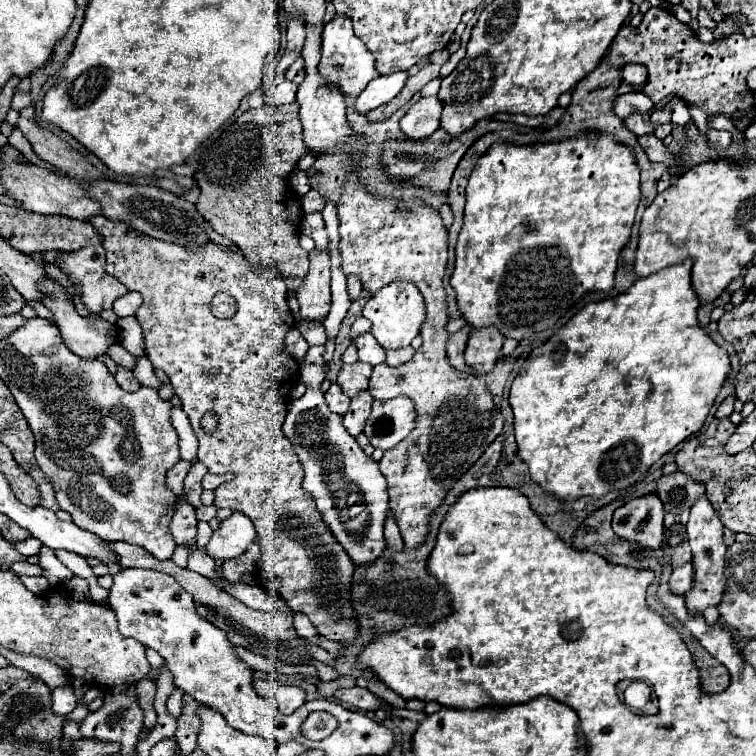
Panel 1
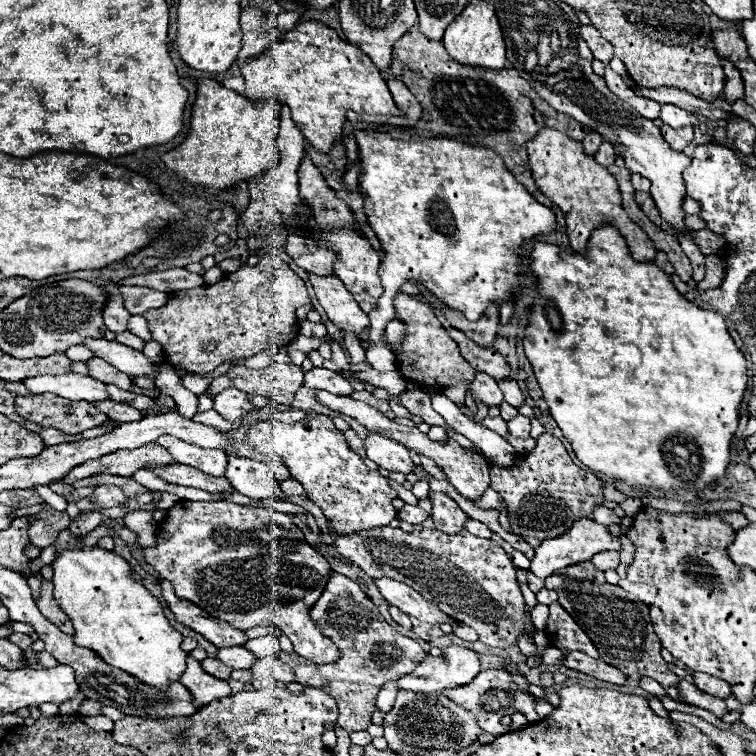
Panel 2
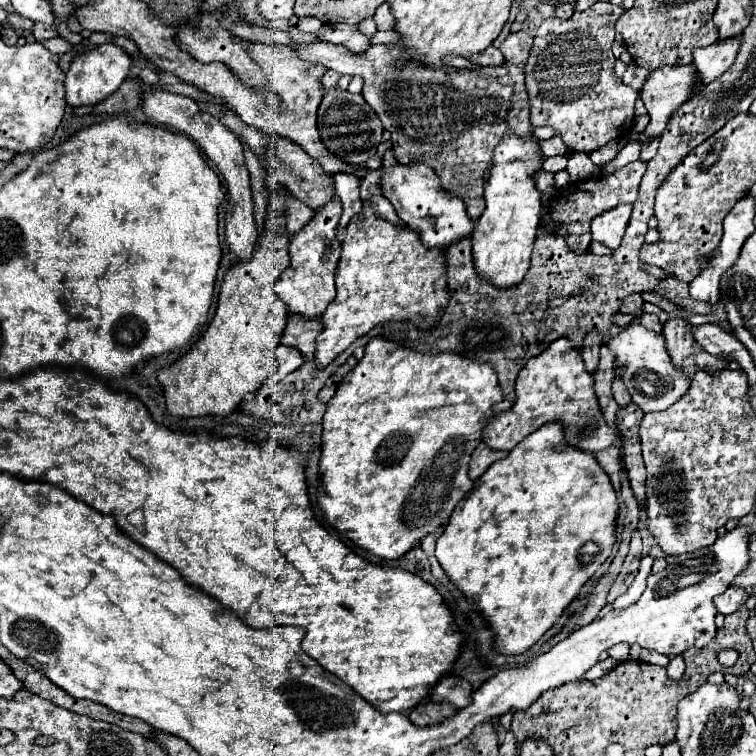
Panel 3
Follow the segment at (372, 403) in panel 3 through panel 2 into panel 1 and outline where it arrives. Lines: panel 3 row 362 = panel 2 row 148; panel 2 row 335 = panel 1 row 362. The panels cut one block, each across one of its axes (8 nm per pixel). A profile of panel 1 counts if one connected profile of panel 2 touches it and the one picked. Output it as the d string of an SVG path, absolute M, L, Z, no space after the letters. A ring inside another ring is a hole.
M358 334L352 344L358 348L358 360L368 362L372 366L382 364L386 360L386 350L378 346L378 342L370 334Z

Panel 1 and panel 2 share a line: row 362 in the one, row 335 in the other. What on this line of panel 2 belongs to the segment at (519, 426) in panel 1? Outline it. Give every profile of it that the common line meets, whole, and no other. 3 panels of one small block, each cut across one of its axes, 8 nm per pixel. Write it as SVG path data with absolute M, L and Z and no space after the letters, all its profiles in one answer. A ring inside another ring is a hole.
M600 226L592 232L586 254L576 254L570 248L564 252L548 242L536 242L532 246L530 264L526 274L536 278L536 298L532 302L532 310L528 316L528 326L524 330L524 354L528 356L538 384L542 388L544 400L550 408L552 418L558 422L560 430L564 432L566 440L572 444L578 460L592 470L604 472L610 478L622 480L630 486L648 486L648 488L684 488L684 490L702 490L708 482L718 480L724 476L724 470L730 462L730 440L738 428L738 408L740 400L746 390L746 360L744 354L734 344L732 336L728 334L728 326L724 318L714 310L702 310L696 304L688 302L672 284L670 276L662 272L652 262L638 262L630 256L626 240L618 232L616 226Z

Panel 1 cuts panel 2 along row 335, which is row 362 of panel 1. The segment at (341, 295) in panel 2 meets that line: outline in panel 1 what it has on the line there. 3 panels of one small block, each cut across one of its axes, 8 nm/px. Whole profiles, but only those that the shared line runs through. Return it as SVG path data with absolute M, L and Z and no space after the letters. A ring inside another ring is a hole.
M354 362L354 364L344 364L338 372L336 384L342 388L346 396L354 396L356 392L362 392L368 388L368 378L372 374L372 366L364 362Z

